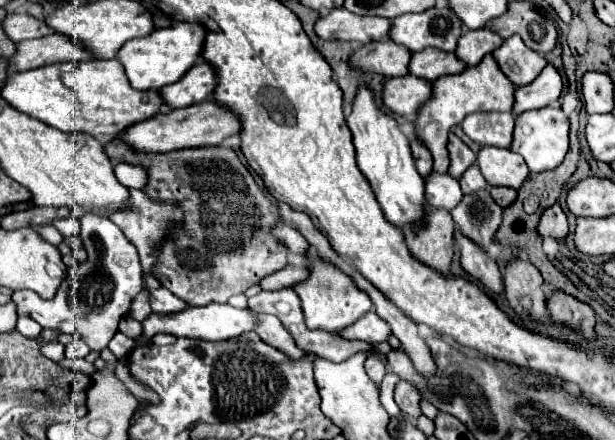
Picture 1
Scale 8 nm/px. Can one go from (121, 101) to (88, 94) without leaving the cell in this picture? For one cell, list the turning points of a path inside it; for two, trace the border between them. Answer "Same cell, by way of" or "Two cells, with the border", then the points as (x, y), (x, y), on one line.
Same cell, by way of (105, 99)

